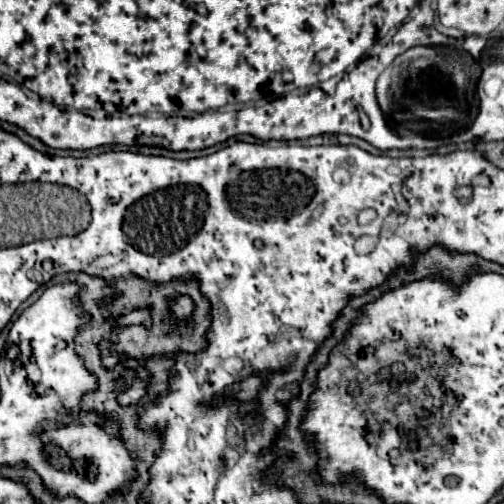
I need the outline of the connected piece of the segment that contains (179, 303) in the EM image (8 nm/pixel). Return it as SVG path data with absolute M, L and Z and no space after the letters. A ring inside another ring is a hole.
M179 297L173 305L173 313L179 317L179 319L187 319L193 311L193 301L189 297Z

